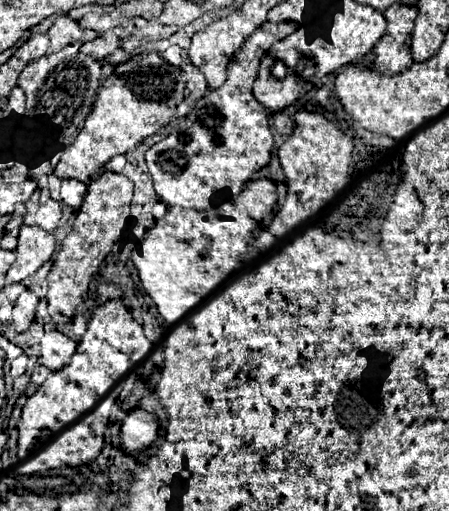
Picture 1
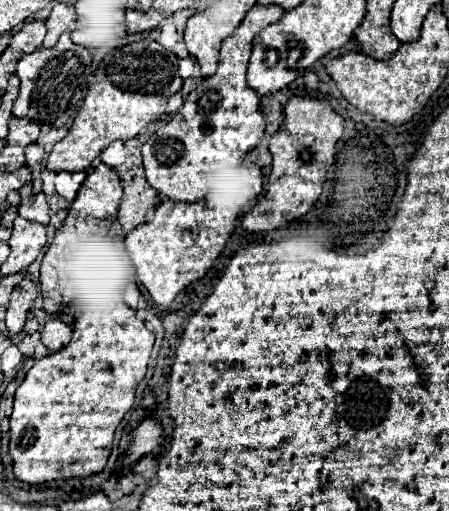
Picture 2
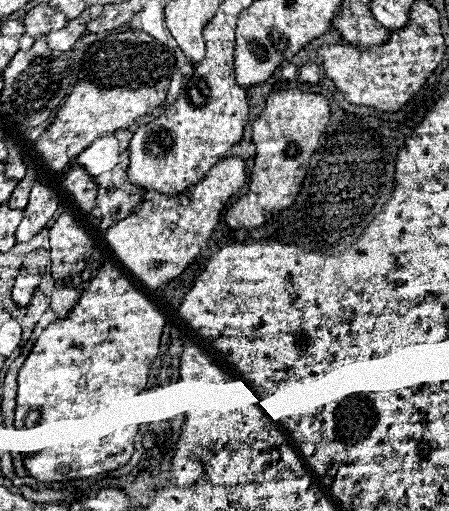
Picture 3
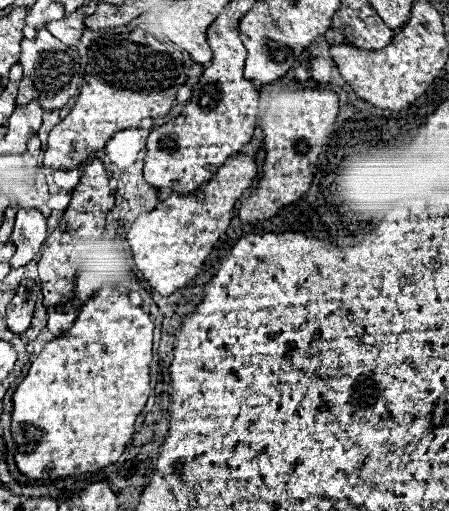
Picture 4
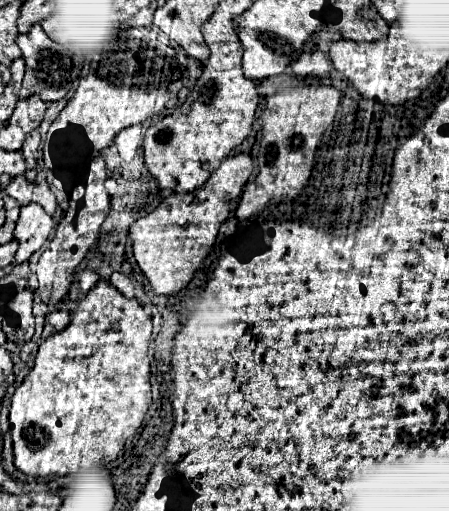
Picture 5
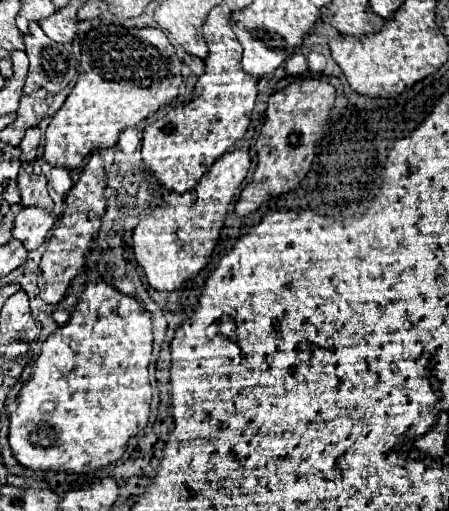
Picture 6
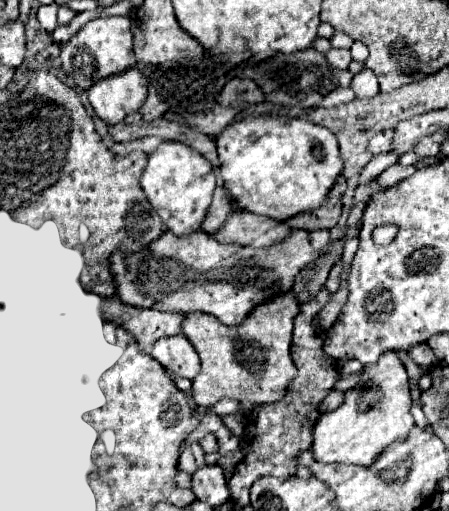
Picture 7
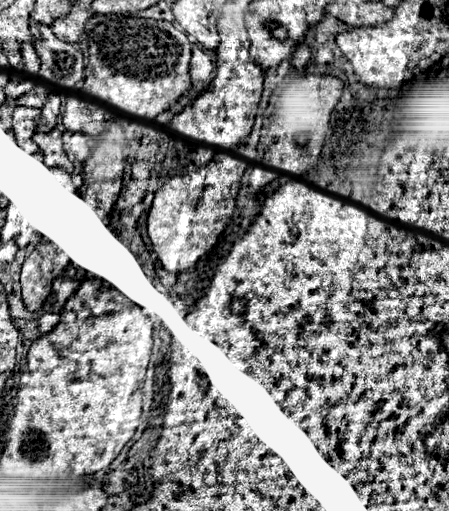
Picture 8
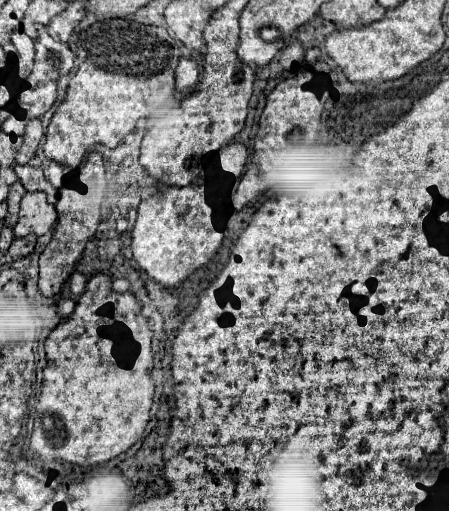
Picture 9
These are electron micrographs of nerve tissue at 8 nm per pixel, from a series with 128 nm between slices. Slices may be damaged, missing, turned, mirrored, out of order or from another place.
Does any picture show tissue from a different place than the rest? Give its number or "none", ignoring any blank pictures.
7

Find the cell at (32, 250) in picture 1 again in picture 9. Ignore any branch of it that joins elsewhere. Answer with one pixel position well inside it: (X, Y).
(37, 216)

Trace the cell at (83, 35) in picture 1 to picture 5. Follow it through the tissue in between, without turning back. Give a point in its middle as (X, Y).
(34, 11)

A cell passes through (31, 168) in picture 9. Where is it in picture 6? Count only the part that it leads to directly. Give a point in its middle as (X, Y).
(33, 188)

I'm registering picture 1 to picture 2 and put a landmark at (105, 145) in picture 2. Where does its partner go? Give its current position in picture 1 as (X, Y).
(109, 151)

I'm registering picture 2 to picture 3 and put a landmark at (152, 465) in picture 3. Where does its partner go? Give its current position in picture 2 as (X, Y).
(138, 467)

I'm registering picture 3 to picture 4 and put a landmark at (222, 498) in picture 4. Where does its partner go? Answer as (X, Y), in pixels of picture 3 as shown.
(235, 500)

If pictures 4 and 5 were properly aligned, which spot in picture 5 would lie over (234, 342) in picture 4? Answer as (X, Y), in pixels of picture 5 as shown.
(234, 342)

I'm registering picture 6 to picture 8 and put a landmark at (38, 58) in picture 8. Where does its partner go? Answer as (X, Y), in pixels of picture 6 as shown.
(30, 55)

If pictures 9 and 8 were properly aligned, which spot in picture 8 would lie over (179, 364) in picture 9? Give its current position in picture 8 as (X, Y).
(175, 362)

